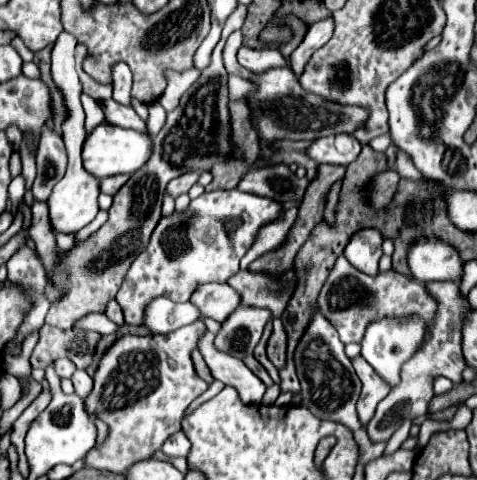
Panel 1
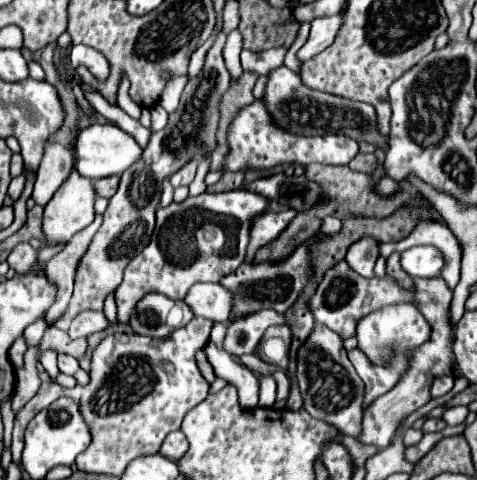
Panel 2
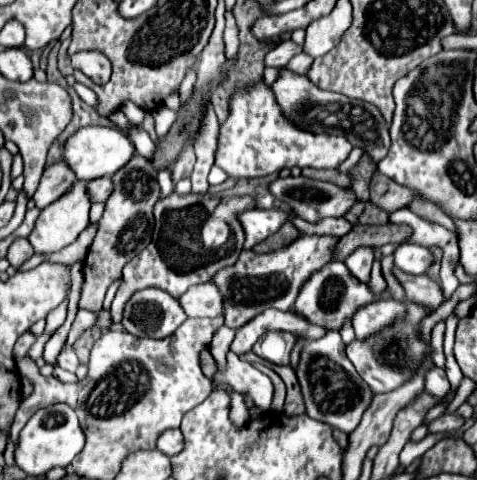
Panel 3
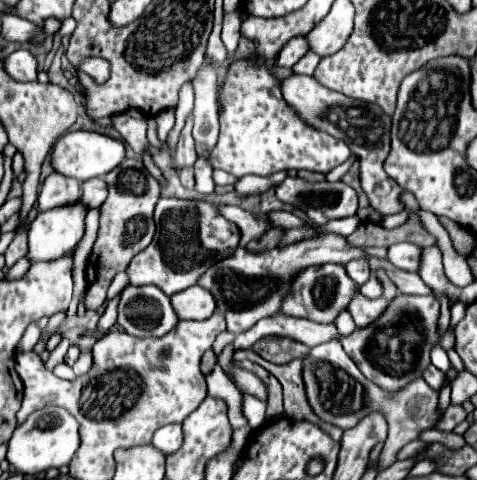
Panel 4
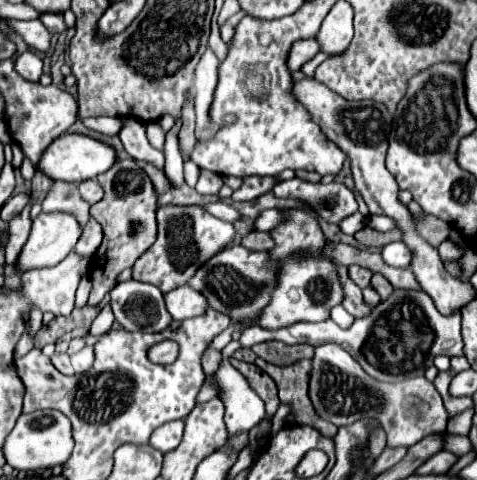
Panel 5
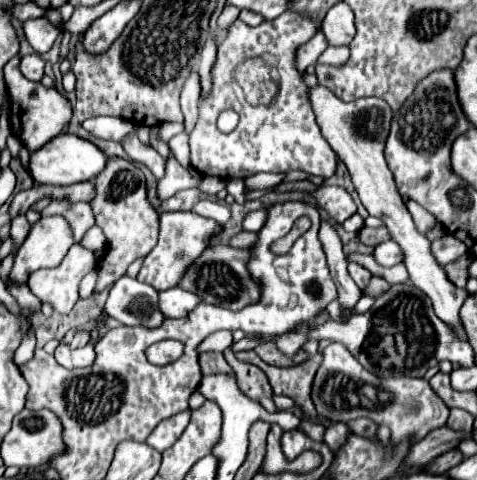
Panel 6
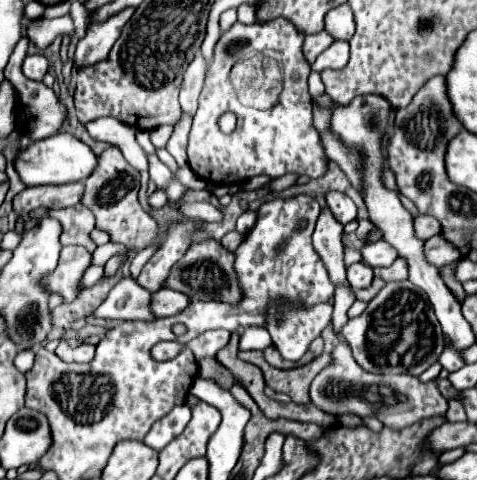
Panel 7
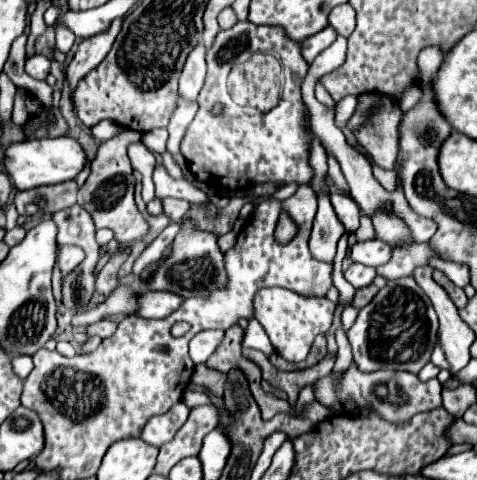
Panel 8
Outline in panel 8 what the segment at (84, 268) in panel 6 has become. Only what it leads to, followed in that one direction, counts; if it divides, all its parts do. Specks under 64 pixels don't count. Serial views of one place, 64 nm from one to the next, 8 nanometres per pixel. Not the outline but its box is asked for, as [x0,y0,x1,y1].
[58,246,84,276]

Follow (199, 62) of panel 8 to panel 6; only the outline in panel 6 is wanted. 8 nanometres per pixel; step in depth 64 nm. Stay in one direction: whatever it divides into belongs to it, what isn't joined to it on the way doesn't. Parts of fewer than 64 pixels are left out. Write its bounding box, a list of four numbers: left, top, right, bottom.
[180,68,200,132]

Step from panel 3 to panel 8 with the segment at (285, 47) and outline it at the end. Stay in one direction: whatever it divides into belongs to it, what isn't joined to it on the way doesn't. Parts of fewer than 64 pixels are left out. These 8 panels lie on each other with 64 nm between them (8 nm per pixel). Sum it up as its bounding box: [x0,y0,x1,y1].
[300,26,336,62]

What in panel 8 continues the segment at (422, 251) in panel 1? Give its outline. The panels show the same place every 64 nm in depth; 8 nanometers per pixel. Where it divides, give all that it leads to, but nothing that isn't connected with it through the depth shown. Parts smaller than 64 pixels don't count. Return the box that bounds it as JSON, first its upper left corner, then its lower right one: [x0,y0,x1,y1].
[350,240,390,266]

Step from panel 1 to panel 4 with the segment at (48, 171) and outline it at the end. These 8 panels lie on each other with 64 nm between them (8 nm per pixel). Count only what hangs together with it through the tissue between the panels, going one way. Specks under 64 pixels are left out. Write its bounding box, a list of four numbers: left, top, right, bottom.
[38,174,80,210]

